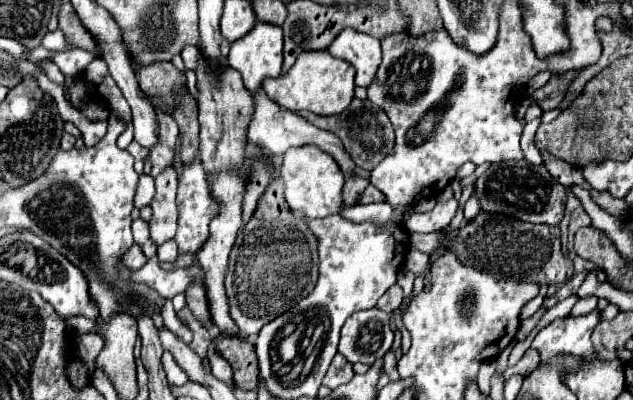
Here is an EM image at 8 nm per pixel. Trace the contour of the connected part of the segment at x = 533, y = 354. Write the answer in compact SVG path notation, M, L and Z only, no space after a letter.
M530 347L530 349L524 353L524 357L522 357L514 367L508 367L508 371L504 373L504 379L508 379L508 377L514 375L514 373L526 377L528 373L532 373L532 371L538 367L538 363L540 363L540 351Z

